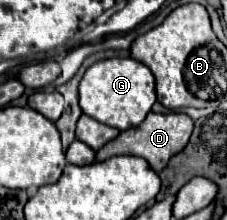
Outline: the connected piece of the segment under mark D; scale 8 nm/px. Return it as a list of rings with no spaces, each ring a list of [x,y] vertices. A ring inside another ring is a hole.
[[[150,111],[148,117],[138,127],[122,131],[114,141],[110,141],[102,149],[98,149],[96,161],[104,161],[104,159],[110,159],[114,155],[138,155],[138,157],[144,157],[156,173],[160,173],[168,165],[168,161],[186,147],[190,135],[192,135],[192,129],[194,129],[194,121],[186,113],[162,115],[162,113]]]

